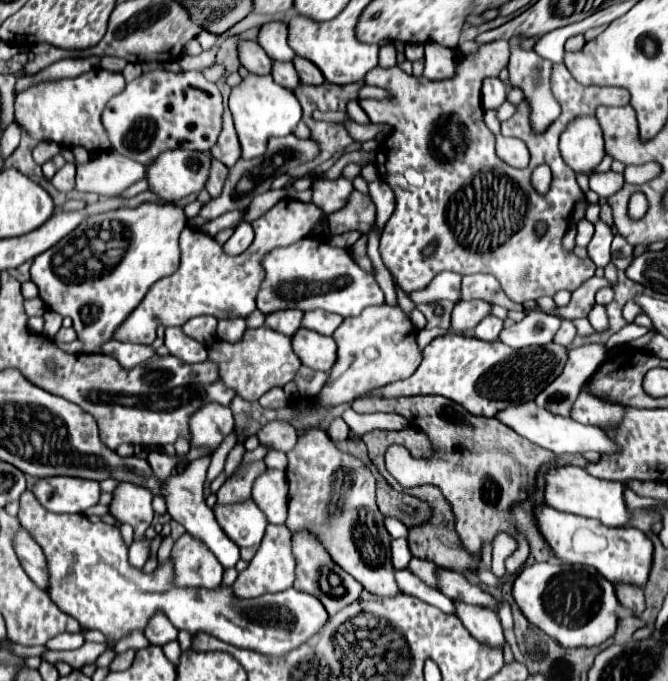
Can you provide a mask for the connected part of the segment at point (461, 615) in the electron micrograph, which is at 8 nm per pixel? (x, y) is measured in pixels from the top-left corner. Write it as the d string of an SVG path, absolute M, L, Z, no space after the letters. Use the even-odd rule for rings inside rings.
M453 602L453 604L455 604L455 616L463 622L463 626L469 630L473 638L491 648L505 644L499 616L491 608L471 606L463 602Z

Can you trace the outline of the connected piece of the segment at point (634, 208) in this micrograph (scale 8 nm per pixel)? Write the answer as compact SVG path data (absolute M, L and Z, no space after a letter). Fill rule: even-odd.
M633 194L627 204L627 214L629 214L629 218L640 219L645 216L647 208L649 208L649 204L647 204L645 194Z

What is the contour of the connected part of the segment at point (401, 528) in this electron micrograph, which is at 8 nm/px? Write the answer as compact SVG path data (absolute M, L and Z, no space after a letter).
M385 516L385 528L387 528L387 532L391 534L391 538L407 536L407 526L405 526L401 520L397 520L397 518Z

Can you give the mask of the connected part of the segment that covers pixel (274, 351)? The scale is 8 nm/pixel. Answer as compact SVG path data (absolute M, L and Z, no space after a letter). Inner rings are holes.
M265 326L255 330L247 328L241 340L237 340L235 344L217 340L207 352L209 352L207 360L217 364L219 368L221 382L227 388L235 390L237 396L249 402L259 400L273 386L285 386L287 382L291 382L293 376L297 374L297 366L301 366L301 360L297 360L297 354L291 348L291 338L281 336L279 332L273 332L271 328Z

